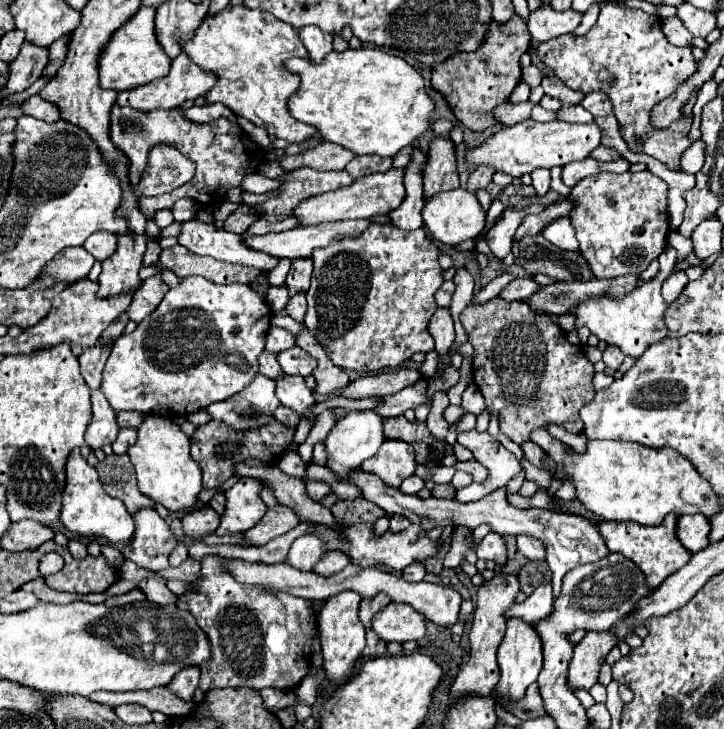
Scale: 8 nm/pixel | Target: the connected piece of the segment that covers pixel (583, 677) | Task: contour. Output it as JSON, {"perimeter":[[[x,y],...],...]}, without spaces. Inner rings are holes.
{"perimeter":[[[589,631],[581,643],[575,645],[573,659],[569,663],[569,689],[591,689],[597,683],[601,663],[605,661],[607,653],[617,645],[613,633],[593,633]]]}

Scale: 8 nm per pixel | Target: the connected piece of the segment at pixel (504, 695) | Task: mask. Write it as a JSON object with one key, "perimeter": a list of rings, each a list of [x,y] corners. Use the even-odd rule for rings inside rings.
{"perimeter":[[[511,617],[507,621],[507,633],[505,633],[505,639],[501,641],[499,651],[497,651],[497,663],[499,663],[499,669],[501,669],[501,677],[499,677],[499,683],[495,685],[491,697],[495,699],[497,707],[507,711],[509,703],[523,699],[527,687],[531,683],[535,683],[535,679],[537,679],[539,671],[541,671],[541,665],[543,665],[541,639],[537,637],[535,629],[527,621],[515,619],[515,617]]]}

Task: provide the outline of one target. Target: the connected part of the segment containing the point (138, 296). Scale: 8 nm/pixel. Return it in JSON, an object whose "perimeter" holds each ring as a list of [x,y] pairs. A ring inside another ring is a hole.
{"perimeter":[[[157,263],[157,273],[153,277],[145,279],[141,283],[141,287],[135,291],[133,301],[125,311],[131,321],[141,323],[149,313],[155,311],[157,303],[161,303],[163,295],[169,291],[167,283],[163,283],[163,279],[161,279],[161,271],[163,271],[163,267]]]}

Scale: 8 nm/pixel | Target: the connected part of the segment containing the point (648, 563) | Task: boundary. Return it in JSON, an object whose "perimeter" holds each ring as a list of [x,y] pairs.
{"perimeter":[[[667,515],[661,525],[657,527],[641,527],[639,523],[613,523],[603,521],[599,523],[599,531],[607,543],[607,547],[615,553],[625,555],[631,559],[645,575],[645,583],[649,589],[657,589],[669,575],[679,571],[683,565],[689,563],[691,553],[681,545],[675,535],[675,515]]]}

